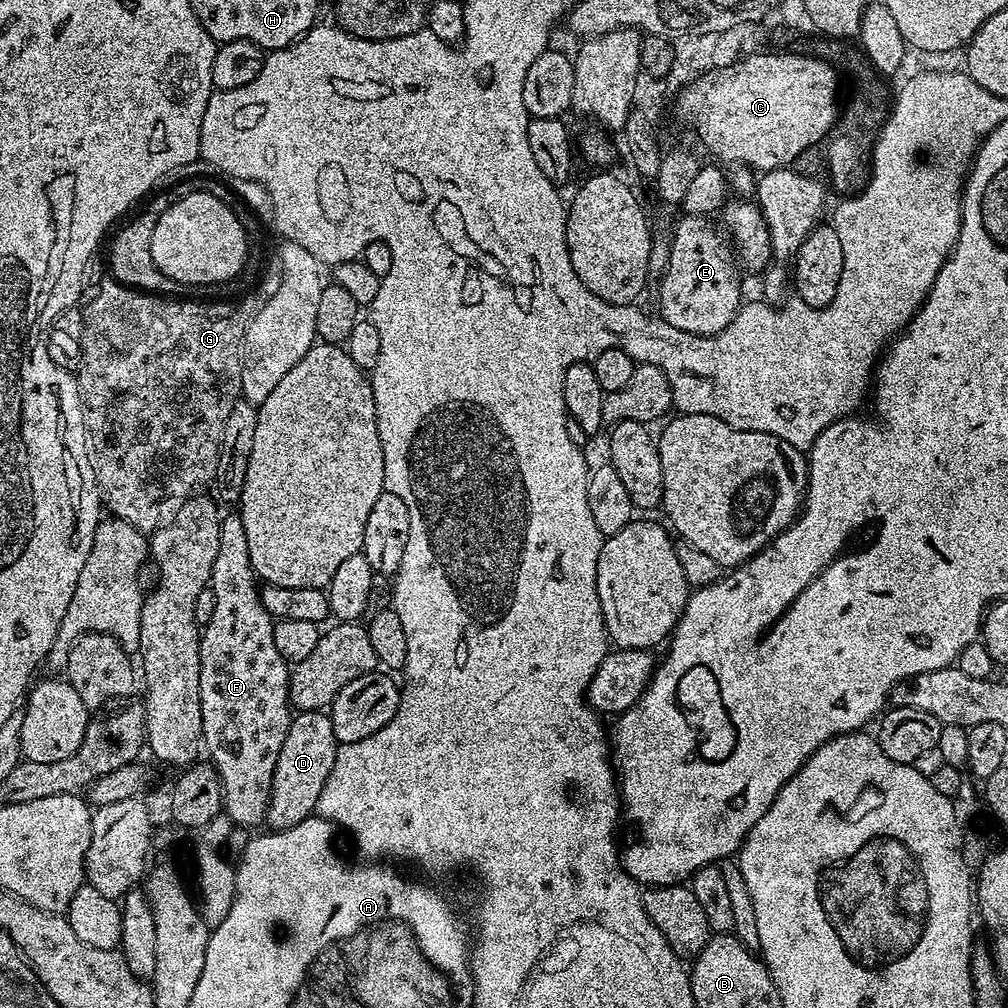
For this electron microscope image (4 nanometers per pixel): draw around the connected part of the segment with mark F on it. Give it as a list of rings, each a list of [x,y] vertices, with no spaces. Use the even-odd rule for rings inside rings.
[[[228,513],[221,519],[219,530],[219,544],[217,557],[214,560],[213,572],[210,587],[214,592],[214,614],[211,615],[208,624],[203,625],[200,633],[201,644],[201,708],[202,708],[202,736],[203,747],[208,750],[207,759],[213,768],[216,769],[220,785],[224,791],[224,803],[222,811],[229,816],[233,825],[244,828],[252,828],[255,824],[265,823],[264,815],[270,802],[270,790],[274,780],[274,766],[278,762],[278,750],[282,750],[282,742],[286,742],[286,730],[290,730],[290,722],[294,715],[294,709],[288,698],[288,678],[290,675],[289,661],[285,660],[282,654],[278,654],[278,646],[274,646],[274,621],[272,615],[266,610],[266,606],[260,597],[261,585],[258,577],[252,568],[247,545],[246,528],[242,524],[239,513]]]

